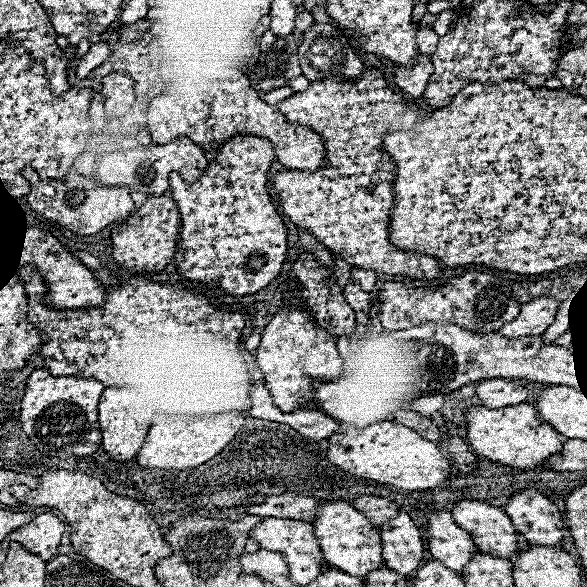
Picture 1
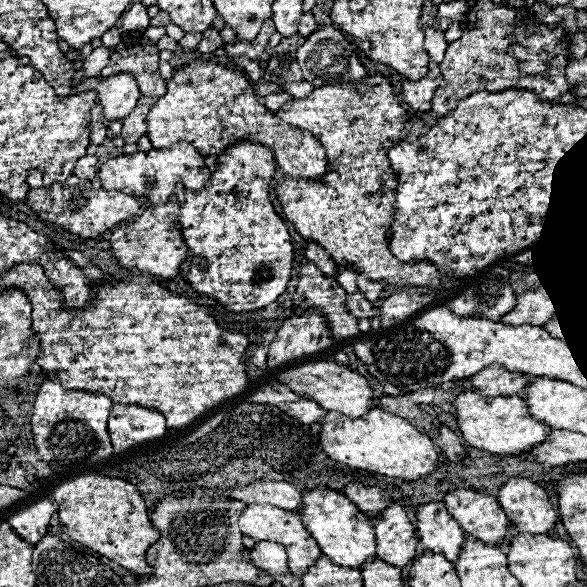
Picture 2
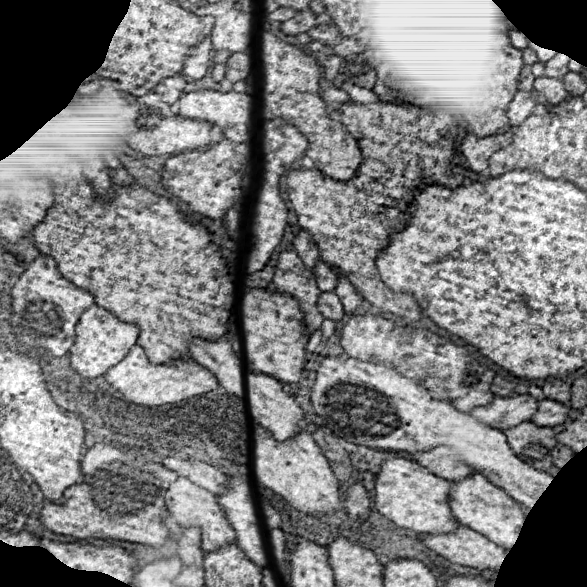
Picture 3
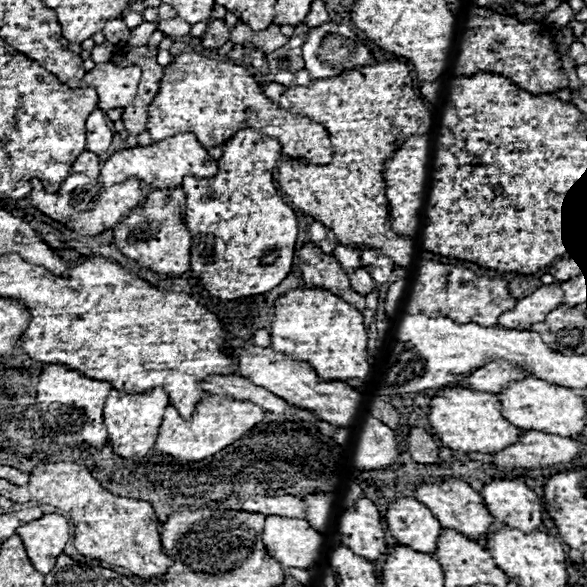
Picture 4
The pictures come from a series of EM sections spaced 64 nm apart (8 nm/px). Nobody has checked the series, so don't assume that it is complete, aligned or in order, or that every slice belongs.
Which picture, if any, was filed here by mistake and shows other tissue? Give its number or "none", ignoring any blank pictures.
none

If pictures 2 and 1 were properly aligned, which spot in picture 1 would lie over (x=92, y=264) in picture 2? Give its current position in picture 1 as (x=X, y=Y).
(x=89, y=259)

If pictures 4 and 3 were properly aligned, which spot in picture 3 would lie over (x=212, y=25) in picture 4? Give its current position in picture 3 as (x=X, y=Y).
(x=300, y=11)

